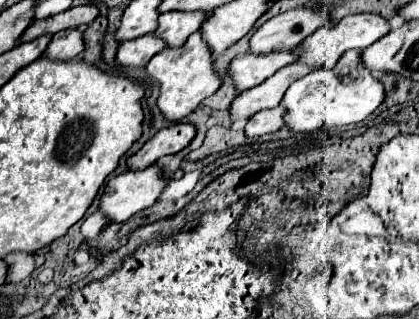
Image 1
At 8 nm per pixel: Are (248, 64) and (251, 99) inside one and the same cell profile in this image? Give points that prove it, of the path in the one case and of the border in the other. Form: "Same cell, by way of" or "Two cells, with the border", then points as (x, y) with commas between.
Two cells, with the border (242, 92), (261, 85), (261, 83), (264, 83), (283, 67), (300, 60)

